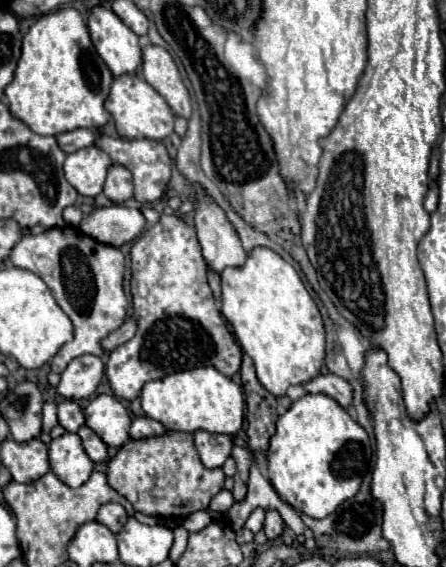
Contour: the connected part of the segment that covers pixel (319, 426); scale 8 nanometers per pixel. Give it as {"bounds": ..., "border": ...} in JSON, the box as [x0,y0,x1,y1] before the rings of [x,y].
{"bounds":[267,393,371,519],"border":[[[307,393],[277,419],[277,431],[267,449],[267,475],[285,503],[313,519],[323,519],[343,501],[355,497],[371,455],[365,429],[335,399]]]}

